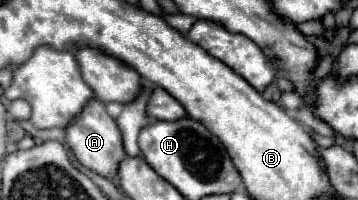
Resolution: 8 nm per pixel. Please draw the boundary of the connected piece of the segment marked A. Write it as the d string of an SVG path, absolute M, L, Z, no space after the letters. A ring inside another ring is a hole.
M90 99L84 105L82 113L78 117L74 117L72 123L68 123L66 145L70 147L70 151L76 155L76 159L84 167L88 167L108 179L116 177L116 161L120 161L120 157L126 157L124 147L120 145L120 129L116 129L116 121L106 113L106 105L98 99Z

